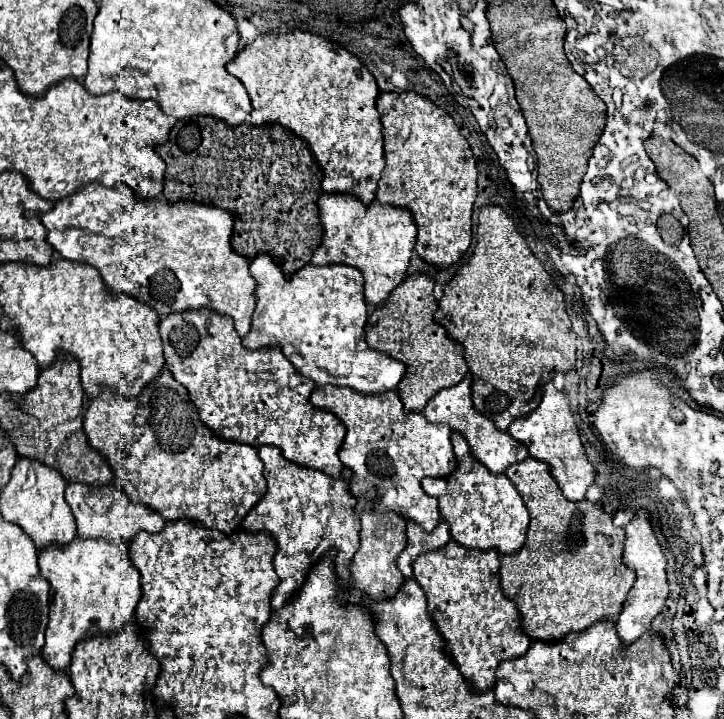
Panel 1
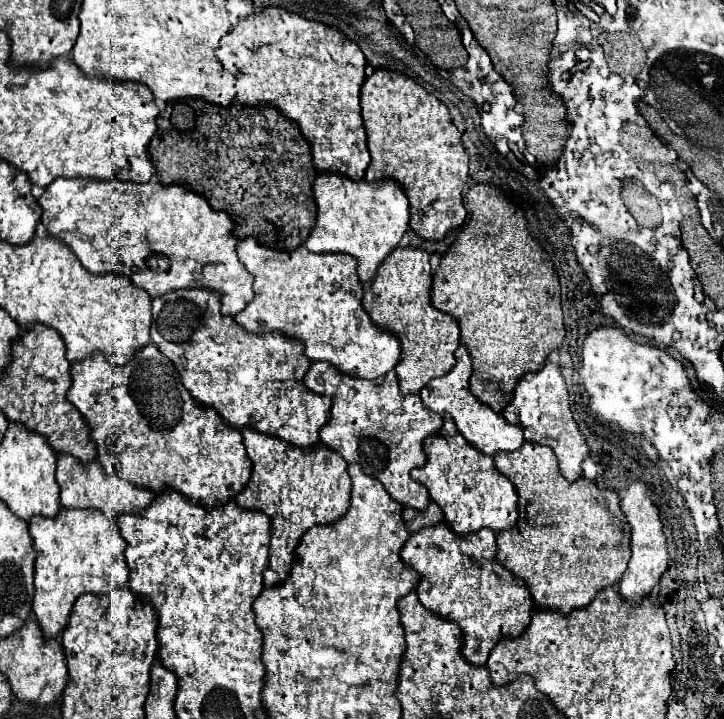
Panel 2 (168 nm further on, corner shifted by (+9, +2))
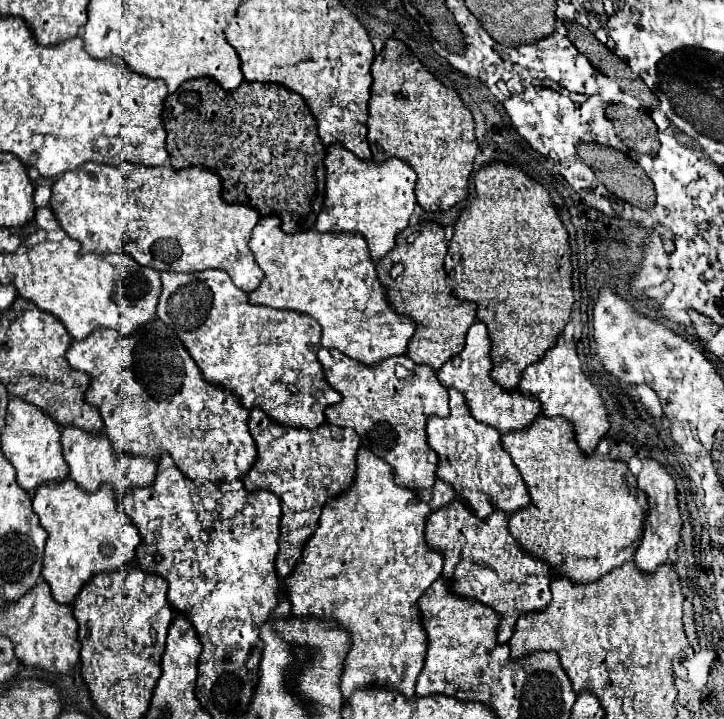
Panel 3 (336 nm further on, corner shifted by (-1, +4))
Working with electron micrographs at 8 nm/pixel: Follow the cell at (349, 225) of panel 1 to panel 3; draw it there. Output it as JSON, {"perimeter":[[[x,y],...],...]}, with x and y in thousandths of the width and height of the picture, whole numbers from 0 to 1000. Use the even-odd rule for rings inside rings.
{"perimeter":[[[470,200],[453,203],[453,217],[448,220],[448,228],[450,228],[450,278],[448,278],[445,295],[439,298],[436,320],[500,325],[508,337],[514,362],[522,364],[530,353],[536,353],[547,342],[547,328],[564,314],[564,306],[575,289],[575,273],[572,273],[575,239],[550,220],[539,220],[533,225],[497,223],[486,211],[475,209]]]}

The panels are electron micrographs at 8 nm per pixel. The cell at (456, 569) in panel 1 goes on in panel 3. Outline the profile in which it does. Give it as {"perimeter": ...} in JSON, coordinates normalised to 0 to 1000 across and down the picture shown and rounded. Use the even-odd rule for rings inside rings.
{"perimeter":[[[627,695],[619,707],[597,712],[588,723],[588,754],[613,773],[610,804],[619,804],[622,821],[630,829],[663,834],[691,857],[688,896],[699,896],[710,879],[718,854],[743,851],[757,843],[760,804],[757,787],[746,779],[732,779],[718,768],[713,751],[702,740],[696,712],[682,712],[674,723],[663,723],[646,712],[638,695]]]}

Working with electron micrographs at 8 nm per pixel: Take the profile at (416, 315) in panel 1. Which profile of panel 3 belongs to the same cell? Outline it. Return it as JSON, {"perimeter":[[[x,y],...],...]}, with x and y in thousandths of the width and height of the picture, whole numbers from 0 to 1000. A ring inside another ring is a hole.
{"perimeter":[[[577,309],[575,314],[558,317],[547,331],[547,345],[519,367],[522,389],[533,403],[539,428],[575,448],[575,462],[564,478],[564,495],[575,506],[594,509],[599,517],[638,490],[644,462],[657,448],[657,423],[630,417],[616,395],[616,378],[610,373],[616,345],[610,314]]]}

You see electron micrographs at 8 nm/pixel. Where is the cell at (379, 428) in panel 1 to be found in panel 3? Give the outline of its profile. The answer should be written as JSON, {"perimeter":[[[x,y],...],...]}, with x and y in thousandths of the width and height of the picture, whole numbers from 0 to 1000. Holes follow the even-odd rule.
{"perimeter":[[[442,484],[439,501],[448,512],[453,534],[472,548],[472,556],[450,567],[450,587],[467,595],[489,595],[500,609],[500,620],[511,623],[544,654],[547,673],[564,682],[594,682],[602,670],[602,629],[588,615],[591,579],[619,579],[619,542],[613,542],[597,512],[569,506],[558,495],[541,495],[519,509],[503,509],[467,487]],[[547,506],[561,509],[569,523],[547,526]]]}

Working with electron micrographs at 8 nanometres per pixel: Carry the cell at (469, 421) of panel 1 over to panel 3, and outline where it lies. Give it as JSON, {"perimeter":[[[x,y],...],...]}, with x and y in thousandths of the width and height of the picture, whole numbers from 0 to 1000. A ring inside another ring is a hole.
{"perimeter":[[[655,448],[644,465],[644,481],[633,495],[624,495],[619,506],[613,506],[602,523],[613,540],[627,540],[641,548],[644,565],[655,584],[663,584],[666,590],[685,595],[691,604],[718,601],[727,598],[746,573],[746,559],[735,556],[729,551],[718,551],[713,542],[699,545],[677,526],[680,501],[677,501],[677,470],[671,462],[671,453],[666,448]]]}

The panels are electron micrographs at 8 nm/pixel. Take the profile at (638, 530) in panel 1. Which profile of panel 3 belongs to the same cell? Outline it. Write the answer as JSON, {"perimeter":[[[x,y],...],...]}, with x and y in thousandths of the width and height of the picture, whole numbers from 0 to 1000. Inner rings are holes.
{"perimeter":[[[898,637],[887,640],[887,654],[878,665],[881,665],[881,679],[892,687],[895,720],[890,726],[890,745],[887,745],[884,762],[878,765],[876,782],[878,782],[878,787],[887,798],[901,798],[914,784],[923,782],[925,765],[936,762],[942,720],[939,720],[939,712],[936,712],[936,690],[934,690],[931,668],[925,665],[925,659],[906,640],[898,640]]]}

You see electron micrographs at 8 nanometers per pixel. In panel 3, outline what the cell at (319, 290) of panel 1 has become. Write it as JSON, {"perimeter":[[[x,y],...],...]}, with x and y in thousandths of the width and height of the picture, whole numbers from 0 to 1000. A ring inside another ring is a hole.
{"perimeter":[[[373,300],[354,312],[343,342],[354,359],[354,367],[365,378],[359,401],[345,409],[345,423],[373,426],[381,431],[406,431],[431,439],[445,453],[448,484],[464,484],[506,509],[525,506],[539,495],[561,492],[561,481],[572,465],[572,445],[547,437],[536,426],[533,406],[522,392],[506,334],[497,325],[442,325],[434,317],[412,325],[392,325],[387,320],[387,306]]]}

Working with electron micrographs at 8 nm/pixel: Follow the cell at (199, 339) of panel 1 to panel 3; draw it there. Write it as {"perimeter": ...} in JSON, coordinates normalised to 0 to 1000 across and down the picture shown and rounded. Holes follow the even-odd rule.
{"perimeter":[[[282,376],[273,381],[224,378],[221,384],[224,409],[218,420],[218,442],[235,459],[243,459],[287,534],[304,537],[329,551],[340,570],[365,570],[387,592],[436,598],[450,587],[448,570],[467,562],[472,551],[448,529],[445,509],[436,495],[442,487],[442,453],[436,445],[428,445],[428,439],[414,434],[348,426],[343,420],[343,409],[326,401],[318,384],[307,376]]]}

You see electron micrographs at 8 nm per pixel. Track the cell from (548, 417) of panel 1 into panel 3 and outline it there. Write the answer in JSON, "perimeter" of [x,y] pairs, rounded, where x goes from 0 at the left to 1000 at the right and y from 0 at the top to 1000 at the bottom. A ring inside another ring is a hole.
{"perimeter":[[[771,470],[771,478],[760,484],[746,503],[724,515],[715,534],[715,545],[743,554],[751,579],[779,579],[793,595],[793,612],[804,631],[815,634],[823,626],[823,618],[840,601],[840,579],[834,570],[834,559],[826,542],[818,537],[818,531],[804,520],[801,501],[796,495],[796,484],[790,476],[779,476],[776,470]]]}

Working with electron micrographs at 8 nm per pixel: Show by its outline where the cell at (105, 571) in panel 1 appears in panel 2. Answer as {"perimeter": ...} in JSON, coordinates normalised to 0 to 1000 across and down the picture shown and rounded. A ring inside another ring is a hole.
{"perimeter":[[[86,707],[75,720],[47,718],[39,732],[52,771],[44,848],[64,887],[75,887],[91,873],[97,848],[110,826],[149,826],[177,812],[180,796],[171,782],[174,751],[166,745],[163,729],[138,709]]]}

